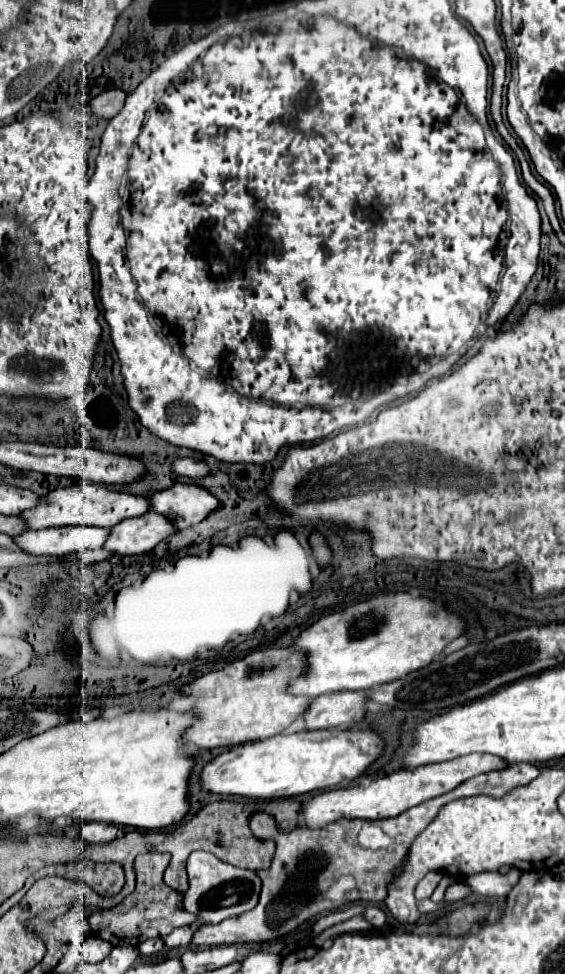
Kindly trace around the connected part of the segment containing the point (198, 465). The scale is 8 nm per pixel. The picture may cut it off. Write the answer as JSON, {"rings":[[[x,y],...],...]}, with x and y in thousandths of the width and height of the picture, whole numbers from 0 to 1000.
{"rings":[[[312,470],[304,474],[304,483],[315,489],[333,489],[340,493],[354,493],[358,489],[365,489],[372,485],[372,480],[365,478],[365,474],[343,472],[343,470]]]}

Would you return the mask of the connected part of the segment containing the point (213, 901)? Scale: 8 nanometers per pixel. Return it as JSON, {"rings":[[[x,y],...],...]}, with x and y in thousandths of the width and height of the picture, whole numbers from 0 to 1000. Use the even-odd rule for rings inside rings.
{"rings":[[[340,875],[336,877],[336,881],[333,881],[333,906],[336,906],[336,910],[322,920],[322,930],[329,936],[347,940],[347,947],[308,955],[290,967],[297,973],[333,971],[343,957],[354,951],[386,949],[400,943],[425,940],[457,928],[457,918],[460,918],[457,897],[446,893],[428,893],[428,891],[407,889],[407,887],[386,883],[379,877],[368,877],[368,875]]]}

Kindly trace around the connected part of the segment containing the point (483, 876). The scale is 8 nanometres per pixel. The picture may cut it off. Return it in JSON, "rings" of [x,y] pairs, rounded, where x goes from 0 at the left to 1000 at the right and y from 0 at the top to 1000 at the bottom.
{"rings":[[[906,891],[899,897],[850,895],[850,897],[835,897],[835,899],[821,899],[821,901],[814,901],[814,906],[825,908],[839,918],[896,922],[899,916],[906,914],[906,910],[917,906],[917,899],[920,899],[920,893]]]}

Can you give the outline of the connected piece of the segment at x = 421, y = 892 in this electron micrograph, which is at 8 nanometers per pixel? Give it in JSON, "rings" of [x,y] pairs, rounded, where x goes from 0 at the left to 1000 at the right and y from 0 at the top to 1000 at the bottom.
{"rings":[[[758,895],[736,910],[733,914],[733,920],[736,924],[750,924],[750,922],[761,922],[761,918],[768,916],[768,912],[775,910],[775,906],[782,903],[782,897],[779,895]]]}

